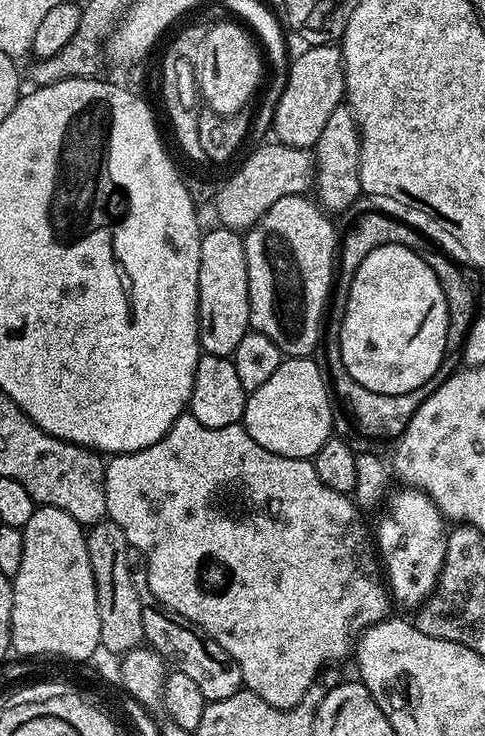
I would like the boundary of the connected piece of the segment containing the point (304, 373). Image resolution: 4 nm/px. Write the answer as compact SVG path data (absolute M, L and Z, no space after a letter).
M307 356L281 359L270 379L248 393L242 426L258 446L286 458L312 460L333 435L330 384L325 369L314 361Z

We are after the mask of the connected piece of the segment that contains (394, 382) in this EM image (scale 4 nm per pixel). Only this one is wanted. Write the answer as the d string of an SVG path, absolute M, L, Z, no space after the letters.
M386 244L366 254L350 282L349 300L342 304L344 321L338 324L342 359L354 382L378 394L397 396L425 387L440 368L448 348L448 307L442 286L416 250L405 245Z

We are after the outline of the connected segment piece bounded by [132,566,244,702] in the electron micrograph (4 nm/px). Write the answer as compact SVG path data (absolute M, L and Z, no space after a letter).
M133 567L132 581L142 602L142 630L147 647L154 649L175 671L191 678L198 685L198 690L202 690L205 701L230 698L230 694L244 688L242 670L238 662L234 662L234 658L230 658L230 654L226 654L226 650L222 650L222 646L218 646L218 642L214 642L214 638L210 638L206 630L190 622L190 618L182 618L182 614L174 614L157 604L148 585L147 567Z

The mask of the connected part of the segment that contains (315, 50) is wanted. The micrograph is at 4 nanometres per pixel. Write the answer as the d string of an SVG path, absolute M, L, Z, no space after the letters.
M313 44L303 49L300 57L287 67L282 96L274 110L271 131L279 143L295 148L311 149L322 138L330 114L341 107L344 95L344 58L339 47L332 44Z

